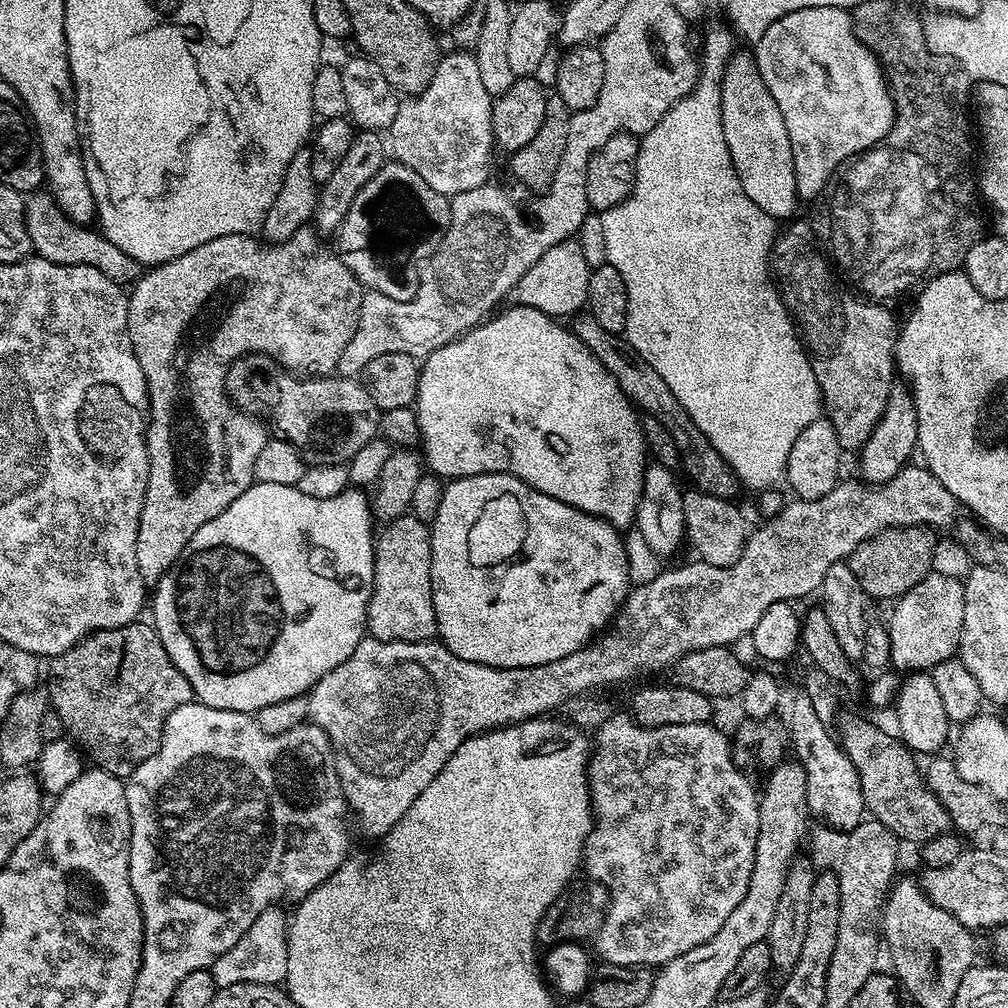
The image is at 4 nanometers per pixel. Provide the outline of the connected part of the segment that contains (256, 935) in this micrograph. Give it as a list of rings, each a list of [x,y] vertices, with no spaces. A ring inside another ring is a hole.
[[[270,906],[258,914],[254,926],[238,938],[238,942],[229,952],[222,954],[213,962],[210,969],[217,989],[226,986],[238,986],[242,982],[258,982],[259,984],[284,984],[286,966],[288,965],[288,926],[289,917],[284,916],[283,907]]]

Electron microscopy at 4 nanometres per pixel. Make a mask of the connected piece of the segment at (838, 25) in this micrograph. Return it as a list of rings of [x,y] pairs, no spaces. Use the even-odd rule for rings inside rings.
[[[818,6],[806,10],[794,10],[782,18],[778,18],[778,22],[774,22],[770,26],[770,30],[766,30],[766,34],[762,34],[762,38],[755,41],[754,55],[758,70],[762,74],[762,82],[766,82],[766,90],[770,90],[770,94],[774,94],[774,102],[778,102],[778,110],[782,110],[782,122],[786,122],[786,134],[790,134],[790,146],[794,154],[794,178],[796,179],[797,197],[812,195],[816,192],[816,189],[820,188],[820,184],[823,184],[824,177],[828,172],[835,174],[836,167],[842,162],[844,156],[852,152],[852,149],[872,143],[872,140],[876,140],[876,137],[880,136],[885,128],[888,128],[892,111],[889,108],[888,97],[884,96],[884,90],[888,86],[884,69],[880,67],[880,62],[875,54],[856,36],[851,15],[845,9]]]

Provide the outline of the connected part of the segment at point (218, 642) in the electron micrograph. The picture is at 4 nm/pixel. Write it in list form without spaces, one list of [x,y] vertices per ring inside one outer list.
[[[254,482],[242,494],[238,494],[238,498],[234,498],[234,502],[230,502],[230,506],[226,506],[226,510],[222,510],[222,514],[218,514],[218,518],[210,518],[210,522],[206,522],[206,526],[202,526],[202,530],[198,530],[198,534],[194,534],[194,538],[190,538],[190,542],[182,550],[182,554],[176,560],[176,565],[169,568],[168,573],[154,586],[153,594],[150,596],[150,612],[152,608],[151,623],[154,625],[158,638],[162,642],[162,646],[166,646],[166,654],[170,654],[170,658],[174,662],[174,666],[178,666],[178,670],[182,674],[186,674],[186,682],[190,682],[193,697],[199,703],[206,706],[214,706],[218,710],[234,710],[235,712],[247,712],[254,714],[258,710],[262,710],[262,706],[274,706],[274,702],[286,702],[286,698],[294,698],[311,692],[313,686],[326,674],[330,674],[330,670],[334,670],[334,666],[342,666],[342,662],[346,662],[346,658],[350,658],[350,654],[354,654],[354,650],[358,646],[358,642],[365,639],[366,625],[368,622],[368,603],[372,597],[372,583],[374,582],[374,558],[376,557],[376,545],[374,543],[374,532],[372,536],[372,524],[374,525],[374,517],[370,507],[370,500],[367,495],[363,496],[363,491],[349,490],[342,494],[334,494],[334,498],[310,498],[310,494],[302,494],[302,490],[298,490],[296,486],[274,486],[274,482]]]

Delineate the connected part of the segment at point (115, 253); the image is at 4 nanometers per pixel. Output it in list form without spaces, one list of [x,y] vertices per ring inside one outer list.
[[[37,190],[25,199],[24,221],[32,243],[32,252],[44,260],[55,264],[94,266],[94,270],[102,270],[106,278],[121,286],[131,285],[142,275],[142,266],[137,260],[118,250],[118,246],[114,246],[114,242],[107,240],[99,231],[91,232],[91,227],[73,223],[47,191]]]

